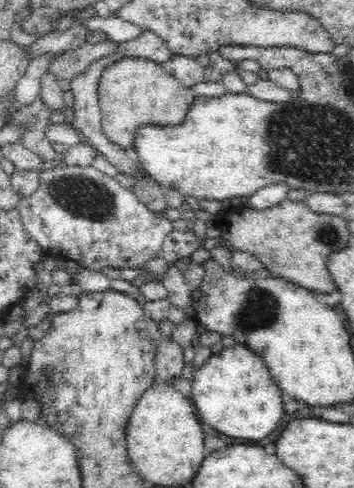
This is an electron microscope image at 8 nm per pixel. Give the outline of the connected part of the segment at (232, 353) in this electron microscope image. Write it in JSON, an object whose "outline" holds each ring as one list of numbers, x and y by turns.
{"outline":[[241,344,223,348,218,354,212,354,208,361,193,373,191,397,191,401,195,403,196,413,199,413,199,417,207,425,211,425,213,429,229,437,239,437,239,439,249,439,249,441,259,441,271,435,271,431,275,431,275,427,285,415,281,391,275,385,273,377,269,375,265,362,259,354]]}

